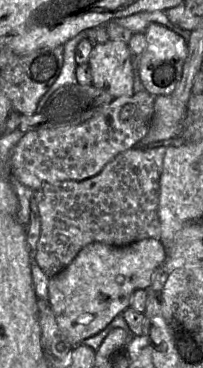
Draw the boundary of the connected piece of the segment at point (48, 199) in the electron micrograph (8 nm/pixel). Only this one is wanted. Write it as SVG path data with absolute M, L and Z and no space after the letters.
M131 148L117 154L91 178L43 185L35 191L41 231L34 259L51 278L90 243L124 246L146 238L160 240L159 192L160 174L143 148Z

